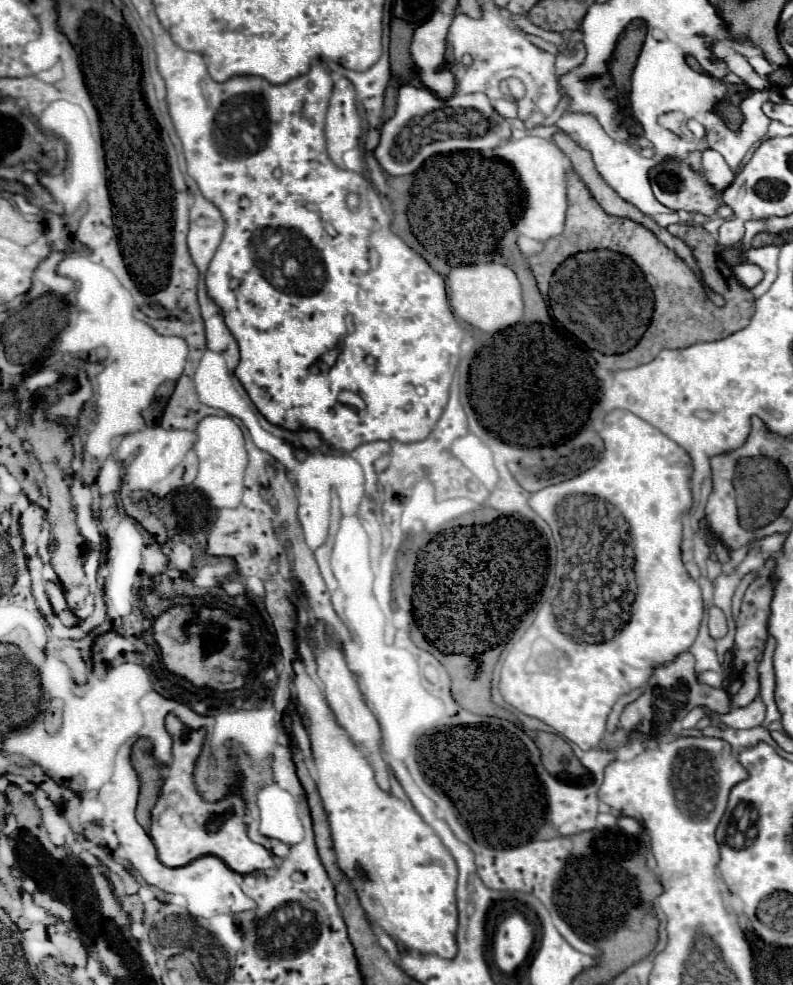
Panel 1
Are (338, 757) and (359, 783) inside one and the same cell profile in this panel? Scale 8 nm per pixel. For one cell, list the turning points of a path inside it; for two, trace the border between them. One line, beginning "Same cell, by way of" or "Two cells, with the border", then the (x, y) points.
Same cell, by way of (349, 772)

